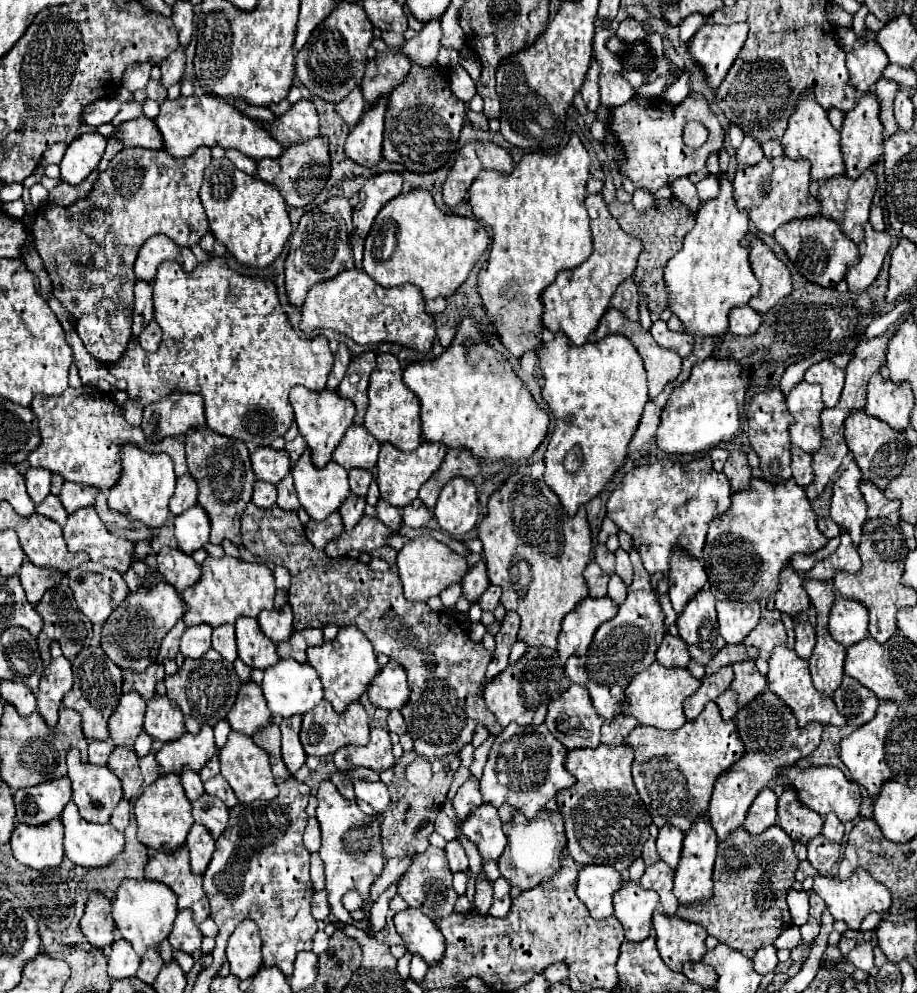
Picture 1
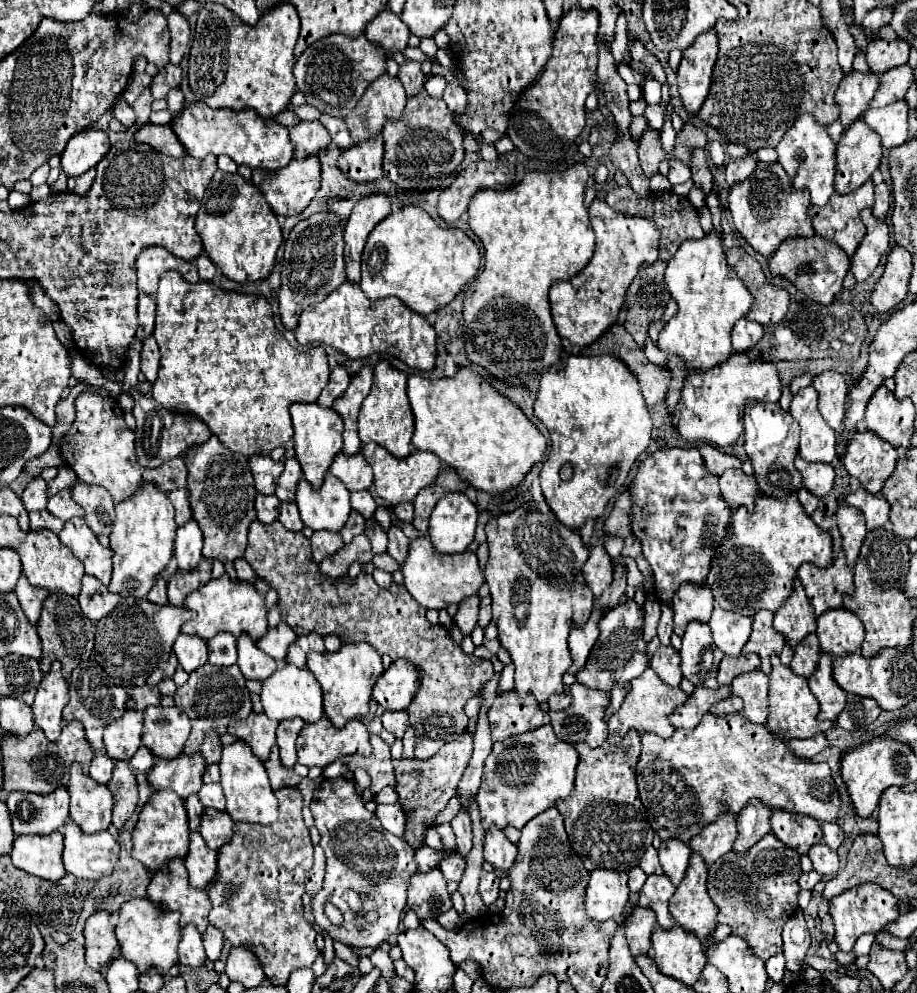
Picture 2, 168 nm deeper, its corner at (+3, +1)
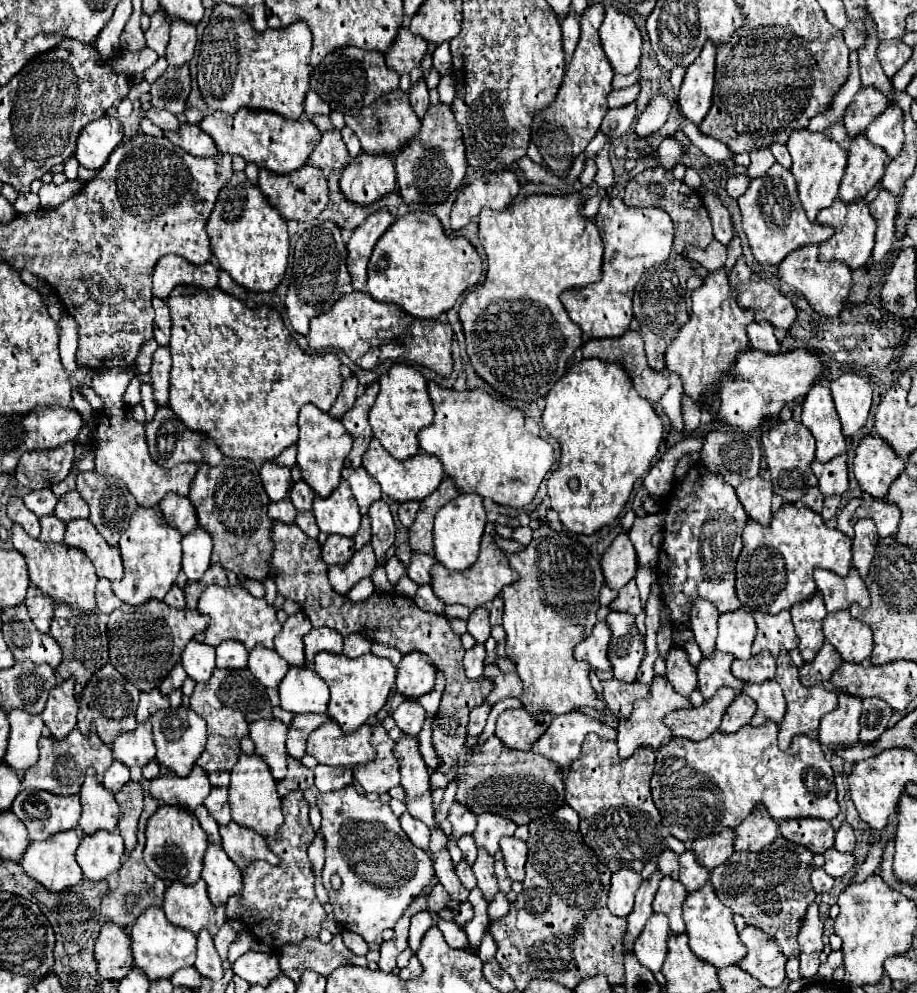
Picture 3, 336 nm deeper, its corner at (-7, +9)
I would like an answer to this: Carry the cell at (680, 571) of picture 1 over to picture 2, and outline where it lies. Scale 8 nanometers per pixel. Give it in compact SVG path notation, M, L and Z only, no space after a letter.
M683 584L673 596L673 612L677 636L685 634L689 622L709 622L713 612L711 588L691 588L691 584Z

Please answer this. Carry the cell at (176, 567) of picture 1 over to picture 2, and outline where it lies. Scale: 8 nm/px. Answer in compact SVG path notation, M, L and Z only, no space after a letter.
M201 562L201 566L195 572L179 572L171 576L167 584L167 594L169 594L169 604L173 606L183 606L185 598L195 592L197 588L205 586L211 580L211 568L209 562Z

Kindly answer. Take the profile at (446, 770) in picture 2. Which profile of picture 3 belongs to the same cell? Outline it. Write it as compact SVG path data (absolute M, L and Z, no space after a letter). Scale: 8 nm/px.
M487 702L471 710L471 714L469 714L469 728L467 728L467 736L479 736L479 734L483 732L489 710L491 710L491 706L489 706Z

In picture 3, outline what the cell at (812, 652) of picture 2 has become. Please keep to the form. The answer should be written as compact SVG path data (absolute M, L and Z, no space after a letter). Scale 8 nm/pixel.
M827 640L823 642L821 650L813 658L813 664L803 664L799 668L799 678L805 686L813 686L817 682L827 682L831 674L839 668L841 656L837 656L837 650Z

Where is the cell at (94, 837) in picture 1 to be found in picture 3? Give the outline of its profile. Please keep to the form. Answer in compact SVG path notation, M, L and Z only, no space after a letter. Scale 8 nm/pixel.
M95 832L93 836L81 836L77 848L77 862L89 880L105 880L109 874L121 868L125 846L121 834L113 832Z

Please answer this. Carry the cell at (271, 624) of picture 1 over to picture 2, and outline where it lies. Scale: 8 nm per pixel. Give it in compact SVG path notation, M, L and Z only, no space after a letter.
M279 622L275 628L267 630L267 636L263 636L263 640L257 642L257 646L269 654L273 660L283 662L287 656L287 648L291 642L295 642L297 634L283 622Z

